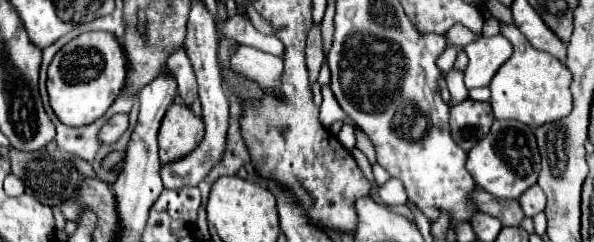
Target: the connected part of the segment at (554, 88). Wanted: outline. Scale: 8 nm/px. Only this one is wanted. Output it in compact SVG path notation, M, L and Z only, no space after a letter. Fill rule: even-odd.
M502 26L500 30L514 46L514 54L508 58L504 66L496 72L490 82L492 90L492 110L498 120L518 120L530 128L538 128L548 122L556 122L564 118L572 110L572 94L570 94L570 70L552 54L544 54L536 50L516 26Z

